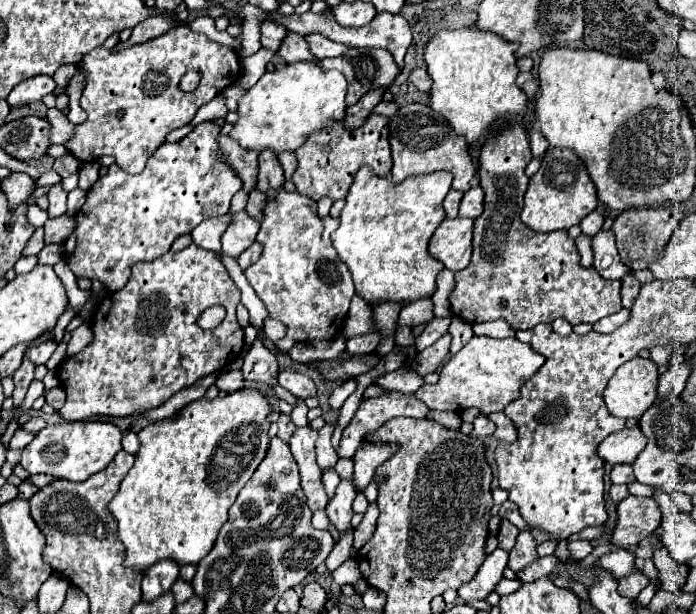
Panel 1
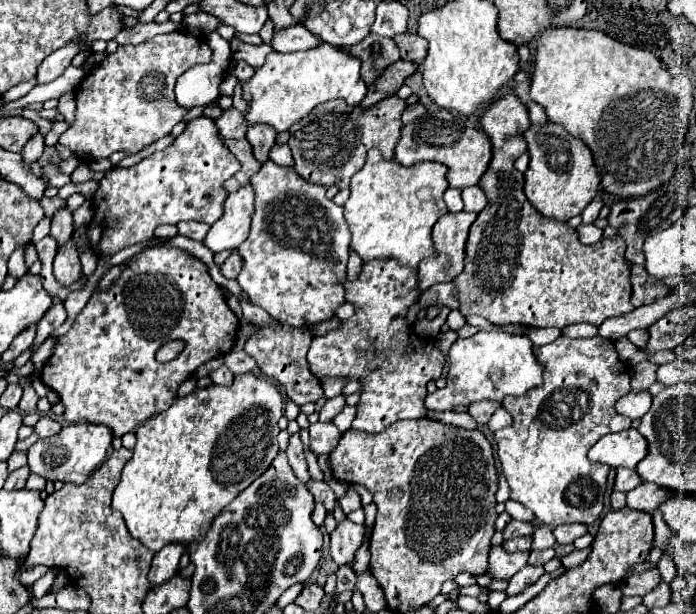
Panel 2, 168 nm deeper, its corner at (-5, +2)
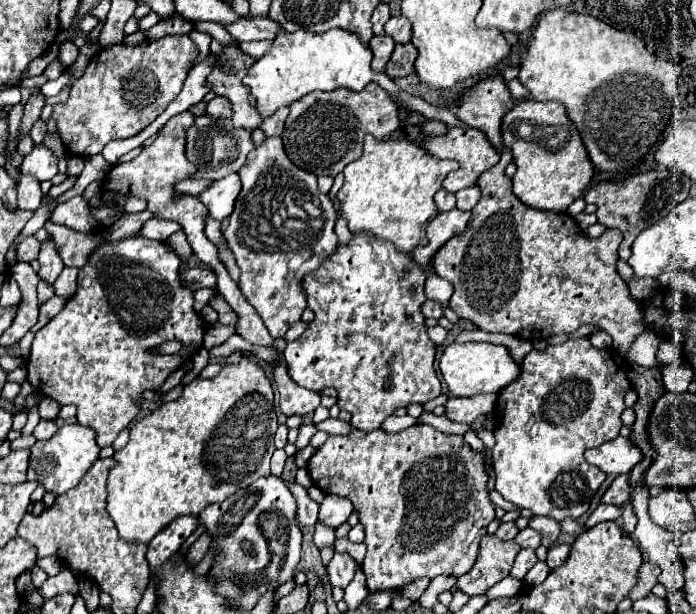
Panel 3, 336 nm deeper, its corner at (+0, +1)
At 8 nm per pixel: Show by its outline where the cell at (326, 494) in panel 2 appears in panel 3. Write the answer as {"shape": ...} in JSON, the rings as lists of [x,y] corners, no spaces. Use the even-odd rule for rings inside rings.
{"shape":[[[321,523],[315,525],[315,545],[319,549],[323,547],[331,547],[333,549],[333,543],[335,543],[335,531],[331,527],[325,527]]]}

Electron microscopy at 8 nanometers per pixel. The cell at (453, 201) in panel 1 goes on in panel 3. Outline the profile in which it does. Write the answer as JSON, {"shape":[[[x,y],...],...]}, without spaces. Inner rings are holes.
{"shape":[[[441,189],[435,193],[435,203],[437,203],[439,211],[451,211],[451,209],[455,209],[455,195]]]}

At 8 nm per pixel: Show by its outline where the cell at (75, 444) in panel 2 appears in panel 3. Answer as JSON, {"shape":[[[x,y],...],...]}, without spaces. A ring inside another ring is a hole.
{"shape":[[[67,423],[51,439],[37,441],[31,447],[27,479],[35,479],[45,487],[45,491],[61,495],[79,485],[79,481],[89,471],[89,467],[97,461],[97,457],[99,457],[99,447],[95,443],[95,431],[89,427],[81,427],[79,423],[73,425]]]}

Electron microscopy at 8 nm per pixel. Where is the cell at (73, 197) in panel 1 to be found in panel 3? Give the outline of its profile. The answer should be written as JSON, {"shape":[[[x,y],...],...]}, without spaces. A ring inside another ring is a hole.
{"shape":[[[77,195],[77,197],[57,205],[51,215],[51,223],[67,225],[69,229],[75,229],[81,233],[93,233],[93,227],[97,225],[97,221],[91,215],[91,207],[83,199],[83,195]]]}

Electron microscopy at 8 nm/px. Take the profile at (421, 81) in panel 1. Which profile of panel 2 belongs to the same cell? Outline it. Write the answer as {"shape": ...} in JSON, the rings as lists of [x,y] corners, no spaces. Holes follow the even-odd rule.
{"shape":[[[400,34],[394,38],[394,42],[400,48],[402,60],[414,62],[416,66],[422,64],[422,58],[426,58],[426,40],[418,34]]]}

